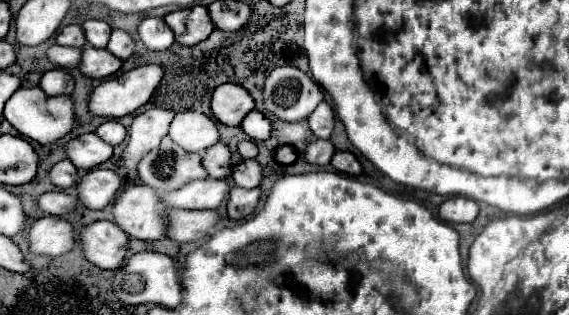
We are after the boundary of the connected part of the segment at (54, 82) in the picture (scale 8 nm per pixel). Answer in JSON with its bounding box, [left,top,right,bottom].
[39,68,75,96]

